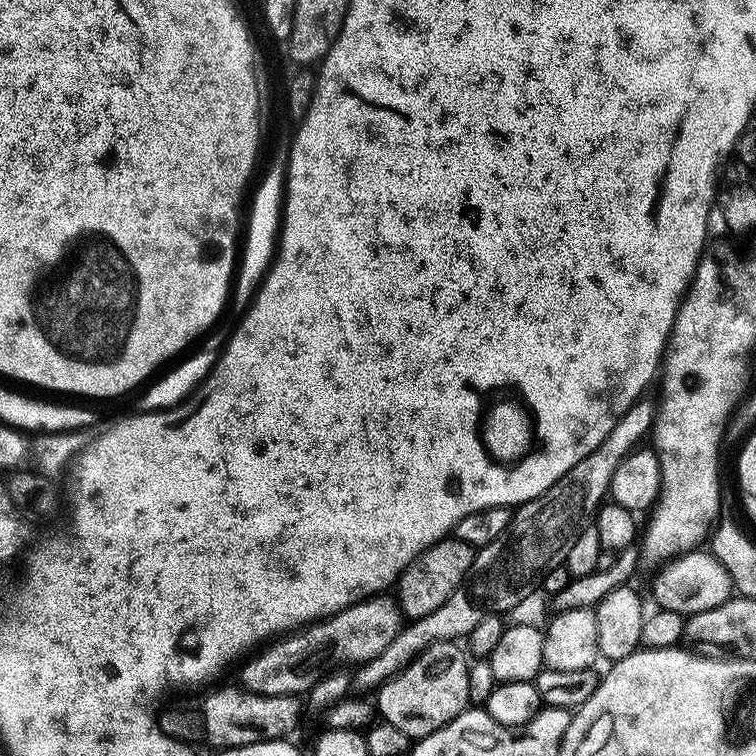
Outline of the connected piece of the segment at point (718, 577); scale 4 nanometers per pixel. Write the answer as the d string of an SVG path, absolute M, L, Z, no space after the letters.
M700 551L685 552L659 565L660 573L652 580L652 596L661 609L676 611L687 618L698 612L714 610L714 606L722 606L722 602L732 599L734 589L730 574L711 551Z

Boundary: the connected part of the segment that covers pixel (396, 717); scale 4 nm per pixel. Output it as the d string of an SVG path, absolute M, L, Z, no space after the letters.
M440 640L423 648L420 653L383 681L380 693L374 699L379 719L394 726L401 736L418 741L446 726L469 707L468 673L470 660L464 657L459 643Z

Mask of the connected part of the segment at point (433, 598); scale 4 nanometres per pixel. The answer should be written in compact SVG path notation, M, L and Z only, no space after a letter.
M445 538L424 549L416 559L406 566L394 585L394 599L401 613L409 621L421 620L428 614L434 614L461 587L474 562L474 549L466 542L455 538Z

